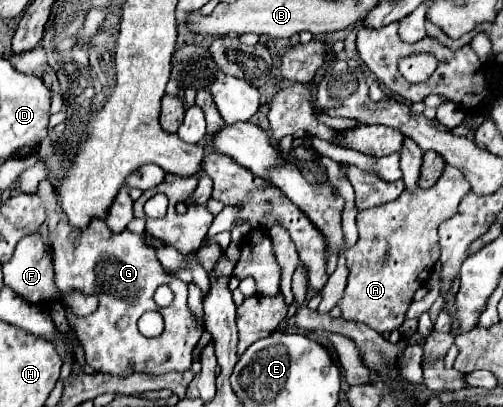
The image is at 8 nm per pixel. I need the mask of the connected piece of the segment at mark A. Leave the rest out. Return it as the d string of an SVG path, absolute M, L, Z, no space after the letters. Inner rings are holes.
M448 165L434 187L416 189L416 195L408 195L408 191L404 191L398 199L394 199L390 203L358 211L356 225L358 225L360 239L352 249L346 251L350 275L348 275L348 285L346 285L344 297L338 303L344 319L364 323L378 333L392 331L402 325L402 321L406 317L406 309L412 303L414 291L426 283L428 271L432 273L436 261L440 259L438 225L456 215L456 207L458 207L460 199L468 193L468 189L470 189L470 185L464 181L462 173Z

